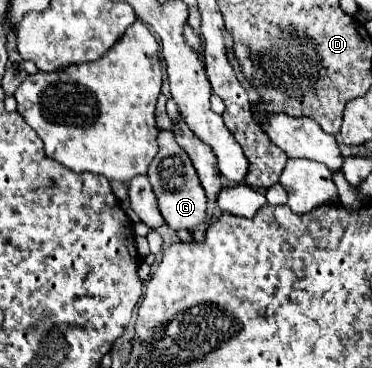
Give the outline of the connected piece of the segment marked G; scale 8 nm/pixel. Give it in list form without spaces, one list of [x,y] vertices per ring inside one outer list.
[[[171,130],[159,132],[159,152],[149,166],[149,180],[159,200],[159,210],[171,230],[193,230],[207,218],[207,196],[187,154],[177,146]]]

